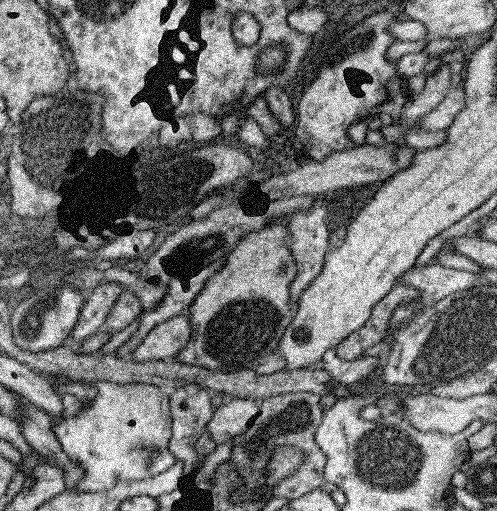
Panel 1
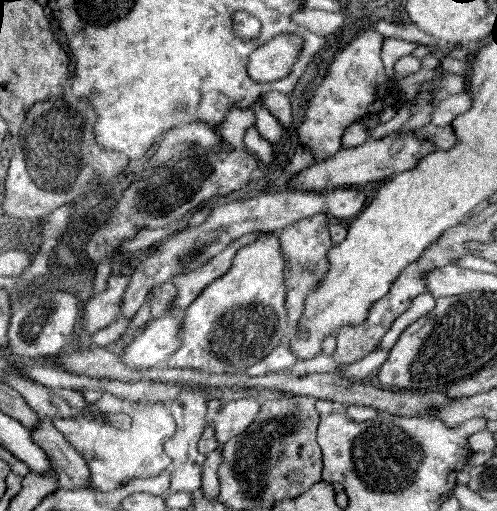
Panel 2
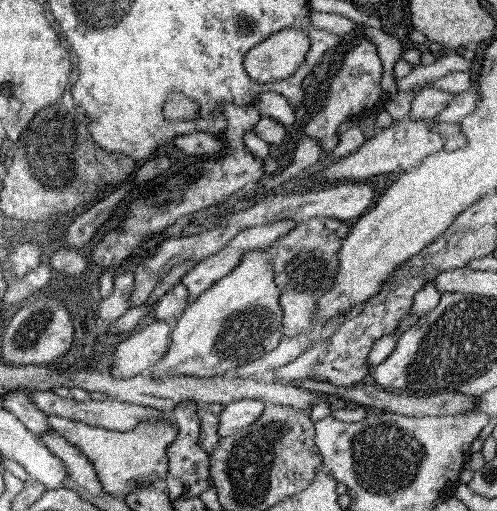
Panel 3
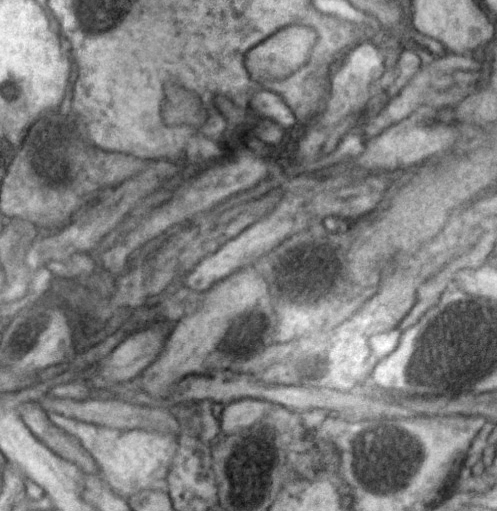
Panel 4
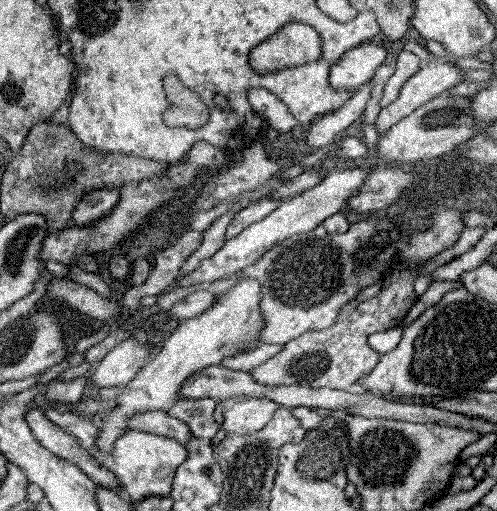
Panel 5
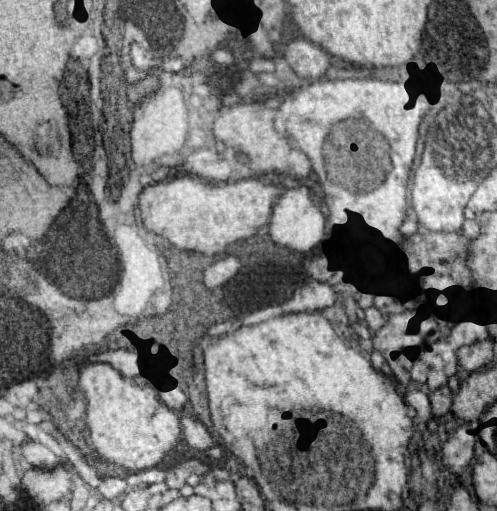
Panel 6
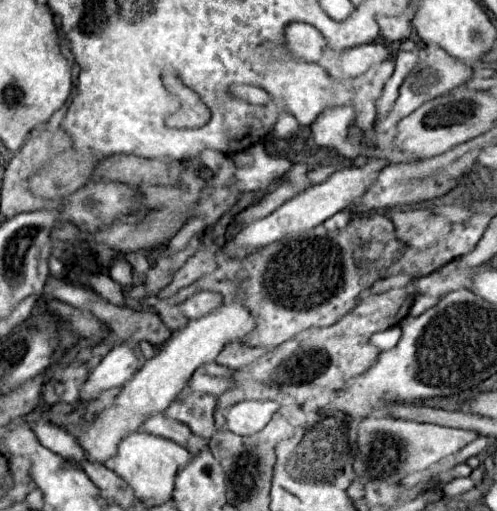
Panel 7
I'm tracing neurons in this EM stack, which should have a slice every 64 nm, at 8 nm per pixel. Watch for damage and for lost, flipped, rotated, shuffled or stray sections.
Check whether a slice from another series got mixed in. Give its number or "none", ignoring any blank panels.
6

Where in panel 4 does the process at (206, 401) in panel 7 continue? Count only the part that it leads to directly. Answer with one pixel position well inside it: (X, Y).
(204, 421)

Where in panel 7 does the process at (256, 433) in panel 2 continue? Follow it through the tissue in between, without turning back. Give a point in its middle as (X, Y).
(248, 462)

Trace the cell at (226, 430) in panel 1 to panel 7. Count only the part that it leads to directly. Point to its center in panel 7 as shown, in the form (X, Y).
(245, 418)

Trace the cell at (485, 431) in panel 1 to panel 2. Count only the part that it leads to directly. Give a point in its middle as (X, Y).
(485, 441)

